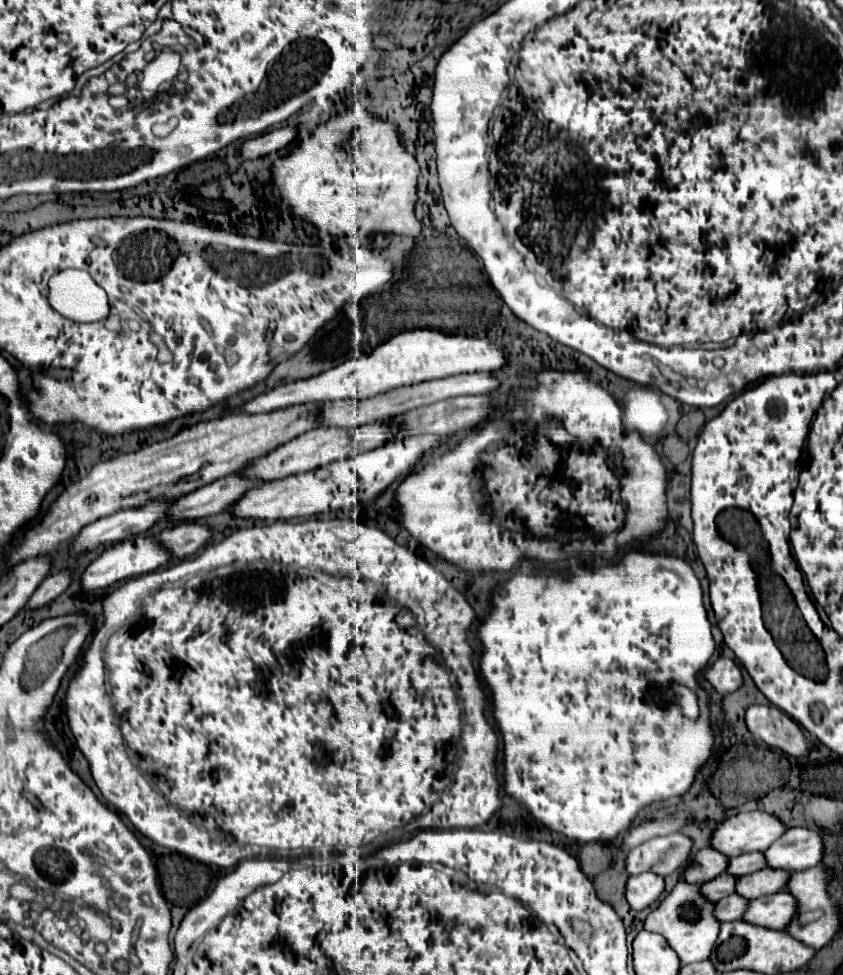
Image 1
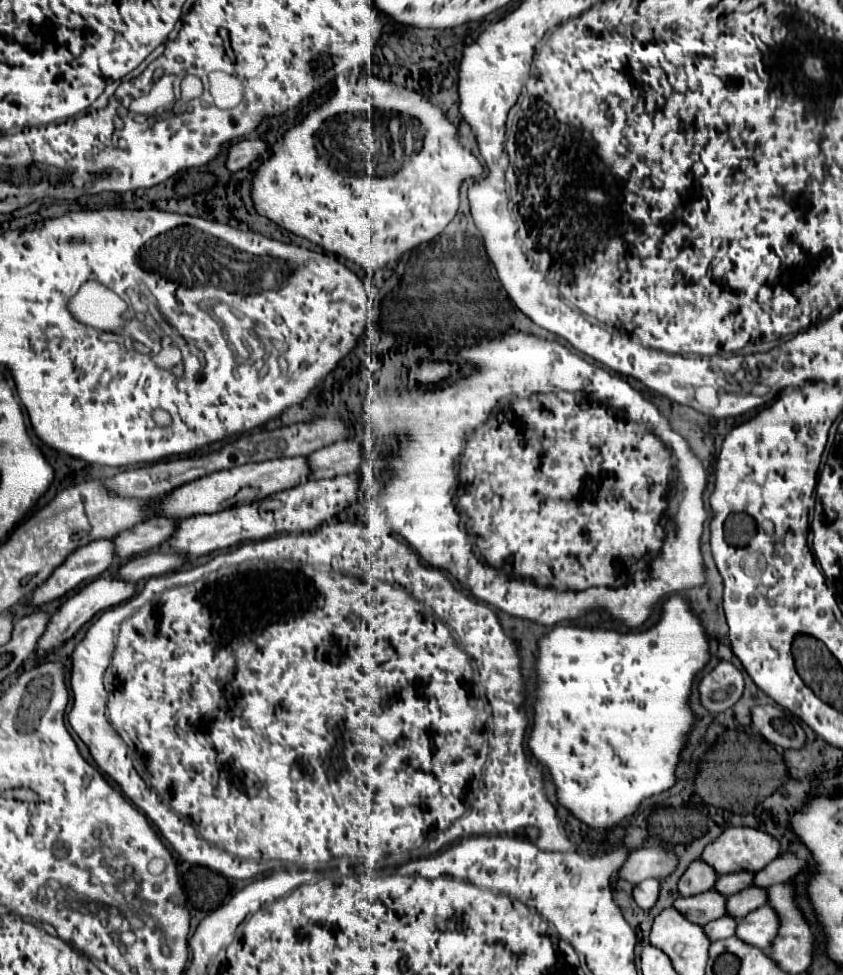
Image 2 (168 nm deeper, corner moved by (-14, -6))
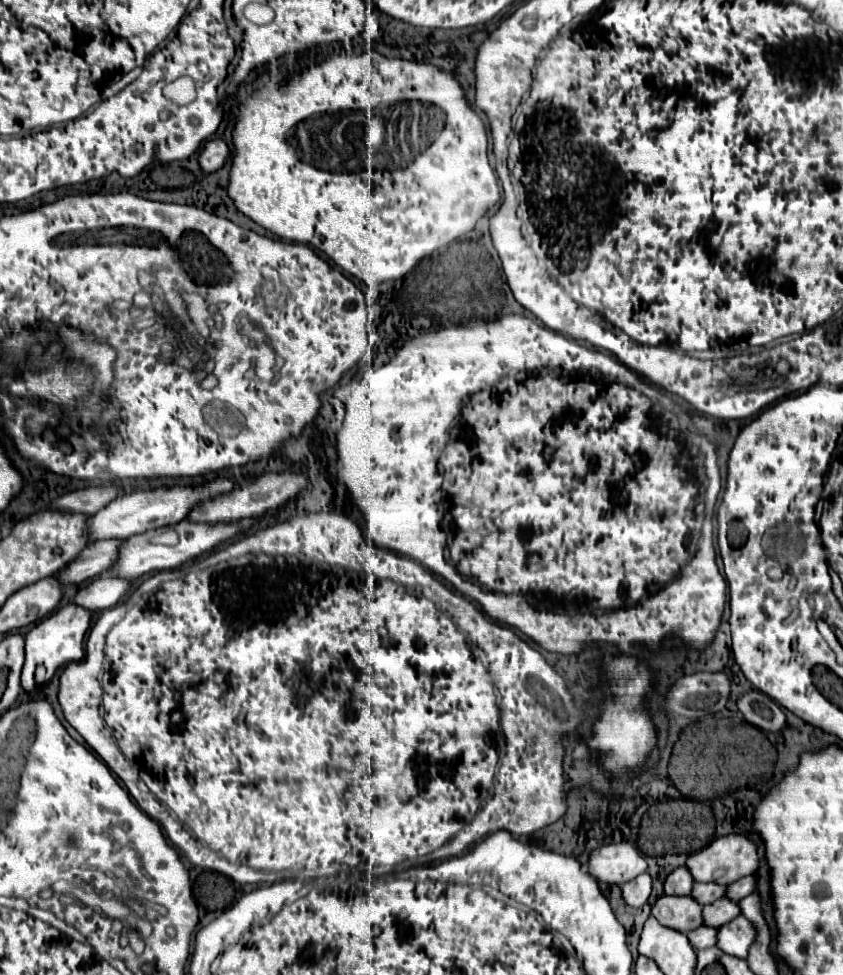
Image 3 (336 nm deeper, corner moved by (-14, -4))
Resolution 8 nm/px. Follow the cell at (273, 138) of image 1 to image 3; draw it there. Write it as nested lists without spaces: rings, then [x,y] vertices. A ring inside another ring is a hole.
[[[210,140],[202,148],[202,152],[198,156],[198,164],[204,172],[216,172],[218,168],[222,168],[226,158],[228,158],[226,142],[224,140]]]

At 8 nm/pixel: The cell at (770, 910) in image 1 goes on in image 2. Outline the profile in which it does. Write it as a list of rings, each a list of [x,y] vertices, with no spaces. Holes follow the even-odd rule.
[[[760,906],[758,910],[750,912],[746,918],[738,920],[738,938],[750,942],[752,946],[762,946],[762,950],[770,950],[774,938],[780,930],[778,912],[772,906]]]

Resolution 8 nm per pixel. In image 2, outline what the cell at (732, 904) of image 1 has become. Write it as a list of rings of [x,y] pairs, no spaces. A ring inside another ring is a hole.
[[[726,914],[726,916],[722,916],[722,918],[714,920],[714,922],[708,922],[704,926],[704,930],[706,930],[706,934],[710,934],[710,940],[720,940],[720,938],[734,936],[736,934],[736,926],[738,926],[736,918]]]

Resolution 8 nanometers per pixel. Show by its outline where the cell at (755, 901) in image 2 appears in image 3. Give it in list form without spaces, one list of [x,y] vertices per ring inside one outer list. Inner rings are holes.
[[[720,898],[714,904],[702,908],[702,924],[710,928],[720,928],[722,924],[734,920],[736,916],[738,916],[738,904],[726,898]]]

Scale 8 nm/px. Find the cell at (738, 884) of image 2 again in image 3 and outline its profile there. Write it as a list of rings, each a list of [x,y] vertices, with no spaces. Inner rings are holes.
[[[694,884],[690,896],[698,904],[704,906],[704,904],[712,904],[714,900],[722,898],[724,896],[724,890],[726,890],[726,886],[720,886],[720,884]]]

